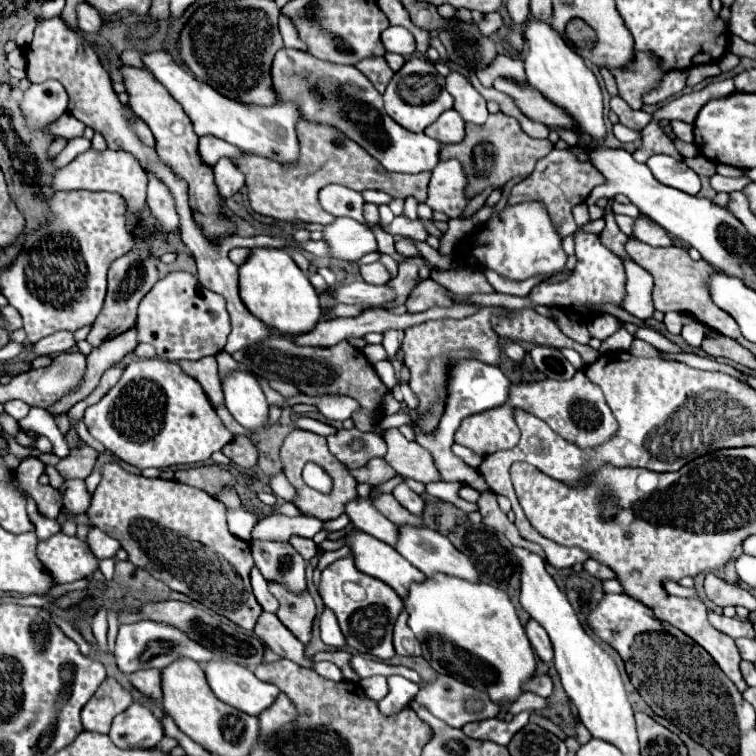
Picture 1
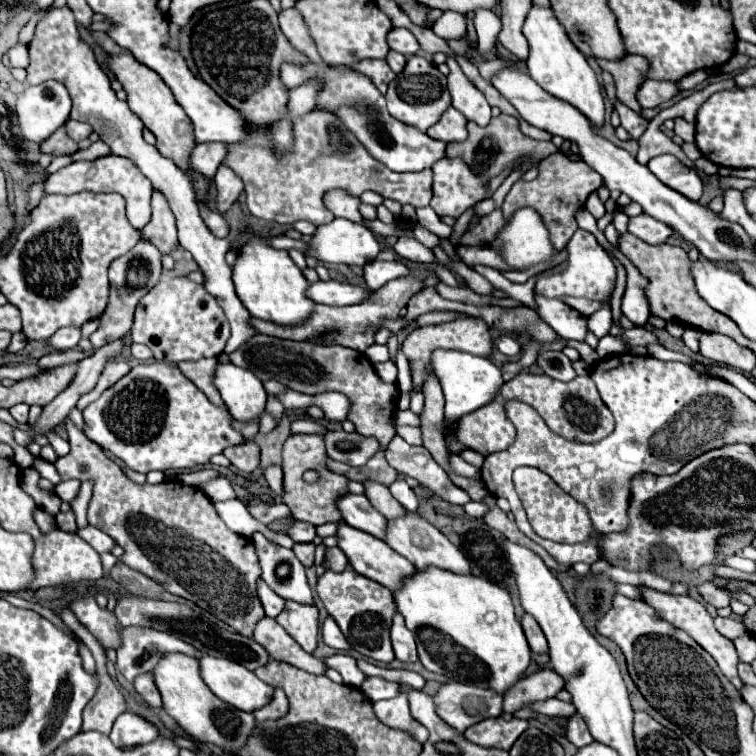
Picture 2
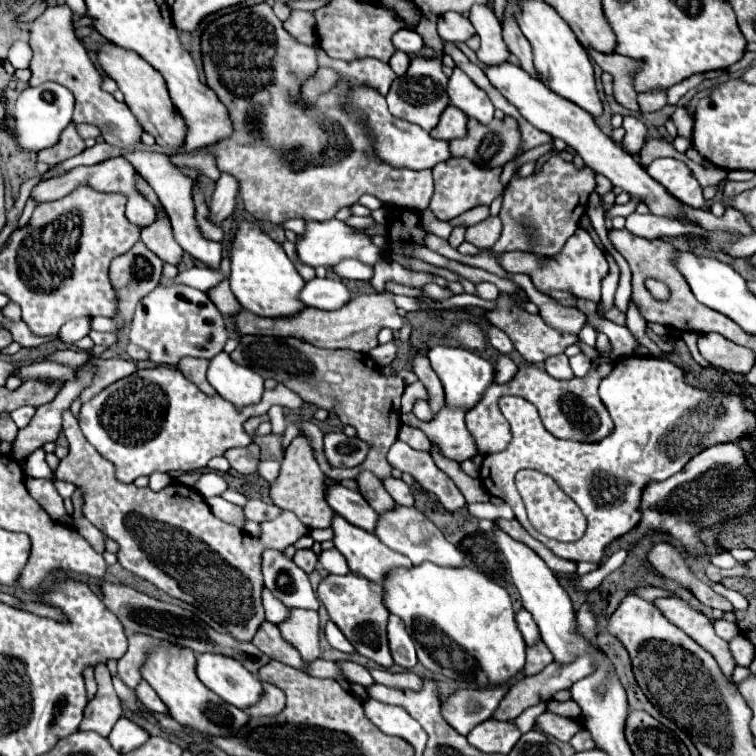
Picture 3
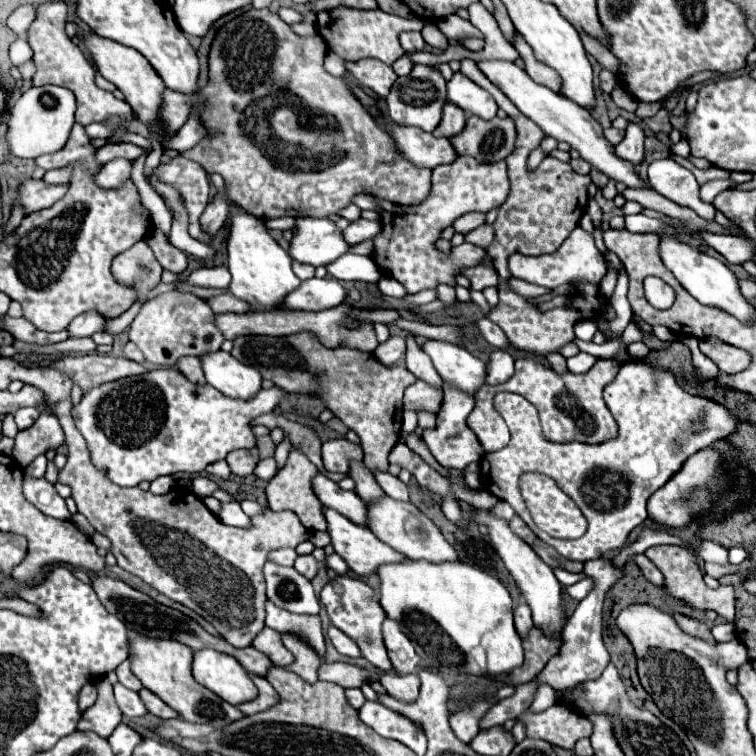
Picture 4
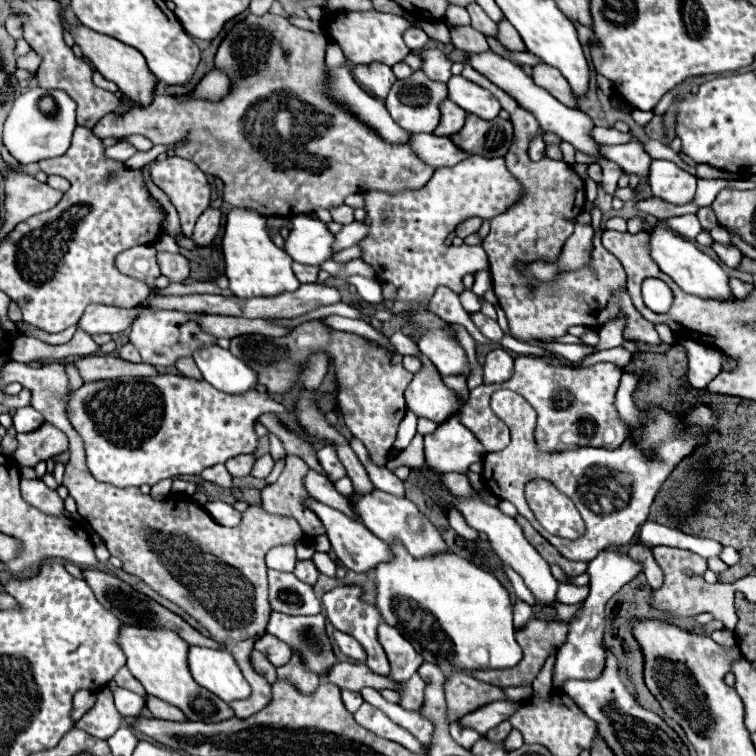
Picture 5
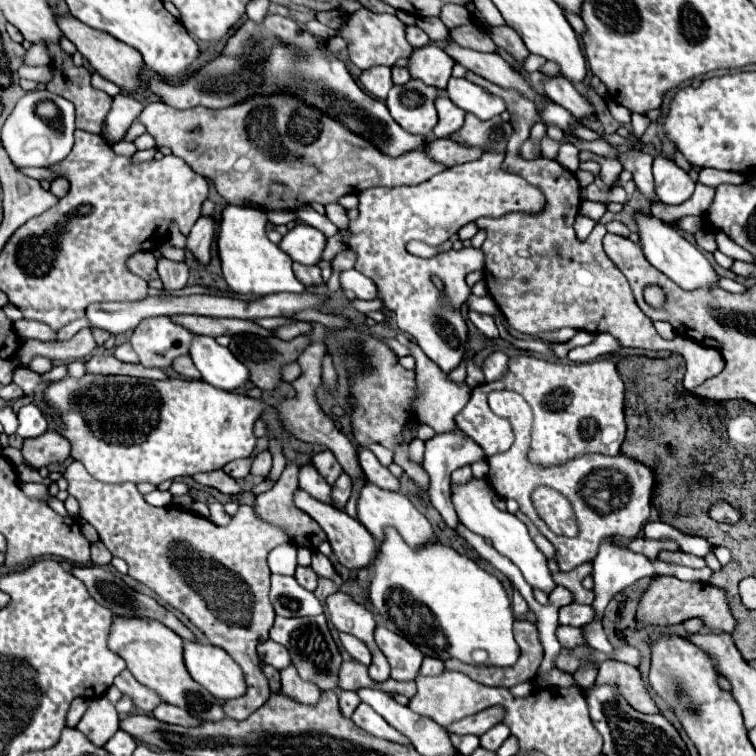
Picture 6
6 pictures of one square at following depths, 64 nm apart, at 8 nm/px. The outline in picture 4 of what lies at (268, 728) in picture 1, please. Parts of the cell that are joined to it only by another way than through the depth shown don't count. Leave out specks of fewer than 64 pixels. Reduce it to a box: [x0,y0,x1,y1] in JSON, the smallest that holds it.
[238,672,278,716]

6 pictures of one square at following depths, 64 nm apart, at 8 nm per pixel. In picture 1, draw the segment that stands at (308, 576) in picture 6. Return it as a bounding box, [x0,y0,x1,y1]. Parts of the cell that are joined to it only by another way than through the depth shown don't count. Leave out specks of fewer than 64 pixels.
[290,536,318,562]

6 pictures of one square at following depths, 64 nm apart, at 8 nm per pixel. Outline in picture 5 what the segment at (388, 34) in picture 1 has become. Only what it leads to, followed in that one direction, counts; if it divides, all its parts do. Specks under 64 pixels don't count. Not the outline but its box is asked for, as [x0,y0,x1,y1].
[404,28,430,52]

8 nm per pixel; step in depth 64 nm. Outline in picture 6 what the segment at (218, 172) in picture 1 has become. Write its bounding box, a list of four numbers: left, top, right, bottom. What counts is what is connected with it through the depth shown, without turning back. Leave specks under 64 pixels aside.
[186,216,214,266]

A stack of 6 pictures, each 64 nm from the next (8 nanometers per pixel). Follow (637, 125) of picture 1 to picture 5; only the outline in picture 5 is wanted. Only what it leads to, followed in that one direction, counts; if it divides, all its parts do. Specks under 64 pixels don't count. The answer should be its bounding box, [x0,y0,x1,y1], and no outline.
[600,140,652,180]

